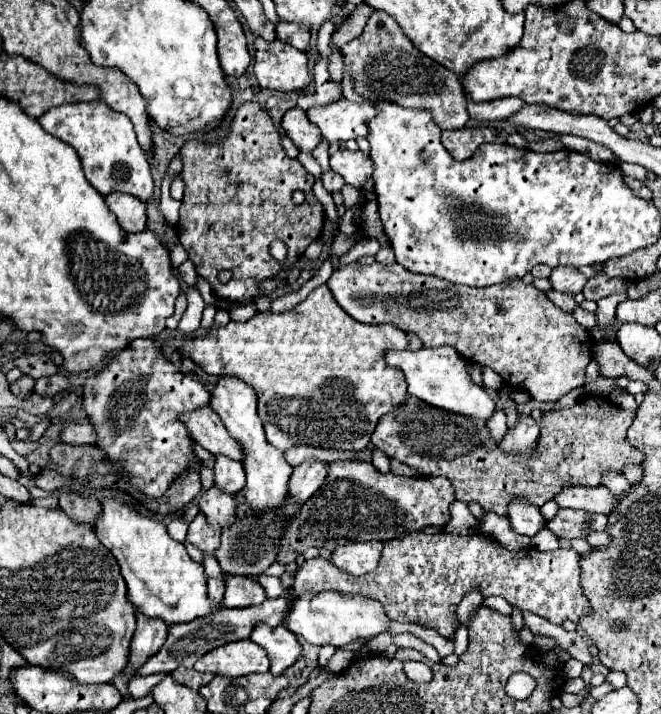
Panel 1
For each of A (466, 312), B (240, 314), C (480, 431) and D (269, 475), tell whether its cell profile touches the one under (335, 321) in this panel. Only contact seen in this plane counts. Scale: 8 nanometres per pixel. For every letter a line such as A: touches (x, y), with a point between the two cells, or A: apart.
A: touches (356, 319)
B: touches (245, 320)
C: touches (386, 413)
D: touches (256, 409)

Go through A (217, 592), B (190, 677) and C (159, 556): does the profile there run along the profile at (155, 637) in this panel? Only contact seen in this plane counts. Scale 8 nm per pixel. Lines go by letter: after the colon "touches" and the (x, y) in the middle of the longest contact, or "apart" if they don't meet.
A: apart
B: apart
C: touches (152, 617)

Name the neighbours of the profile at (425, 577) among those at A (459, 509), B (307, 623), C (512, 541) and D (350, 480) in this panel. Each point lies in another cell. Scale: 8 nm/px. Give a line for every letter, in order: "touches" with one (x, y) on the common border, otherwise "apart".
A: touches (459, 533)
B: touches (345, 594)
C: touches (501, 544)
D: touches (401, 536)

